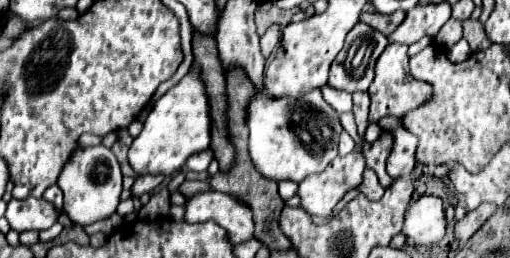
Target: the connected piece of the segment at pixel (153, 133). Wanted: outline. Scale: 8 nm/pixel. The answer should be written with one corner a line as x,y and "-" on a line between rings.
193,63
189,73
161,99
155,101
153,109
149,111
143,123
143,131
139,133
139,137
133,139
133,145
129,147
129,163
133,171
137,175
171,177
173,173
183,169
187,157
203,149
209,149
209,139
211,139
209,127
211,127
209,103
197,73
197,65

